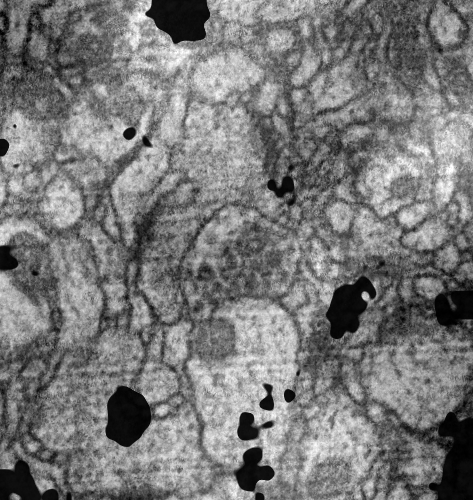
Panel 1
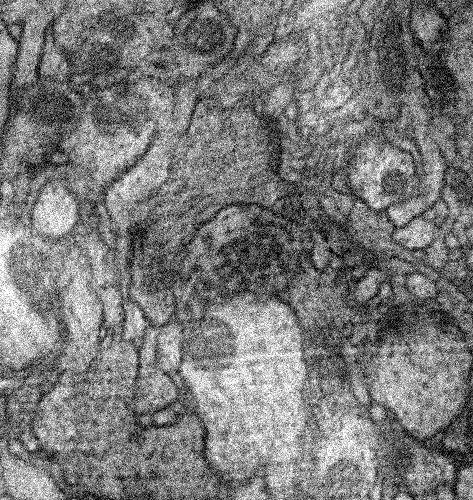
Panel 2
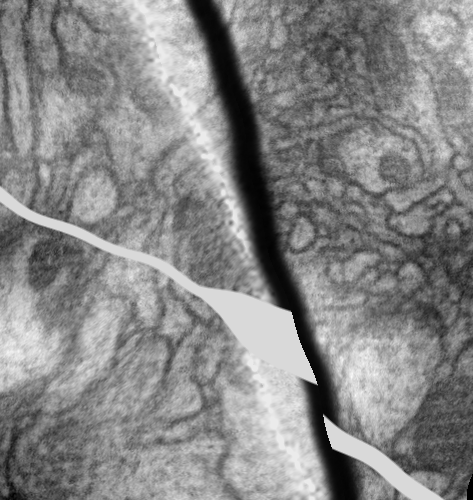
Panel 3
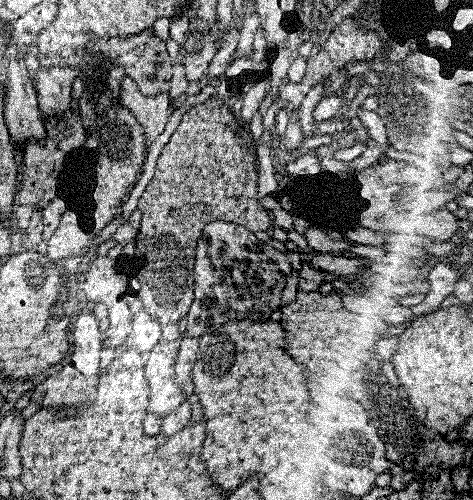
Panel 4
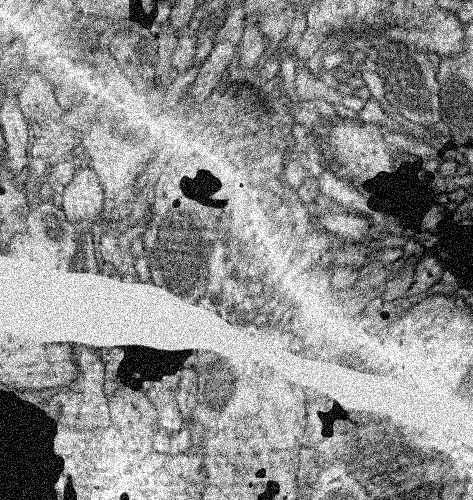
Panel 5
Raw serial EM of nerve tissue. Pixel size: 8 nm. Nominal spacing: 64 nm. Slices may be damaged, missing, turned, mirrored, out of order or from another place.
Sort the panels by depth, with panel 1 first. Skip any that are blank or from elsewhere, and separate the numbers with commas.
1, 2, 3, 4, 5

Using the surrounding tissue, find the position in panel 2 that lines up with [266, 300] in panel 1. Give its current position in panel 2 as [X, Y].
[265, 295]

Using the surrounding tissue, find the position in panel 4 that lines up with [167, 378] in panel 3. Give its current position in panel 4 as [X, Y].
[144, 381]

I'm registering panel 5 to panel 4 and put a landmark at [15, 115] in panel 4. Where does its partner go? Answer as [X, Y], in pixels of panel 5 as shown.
[27, 87]

